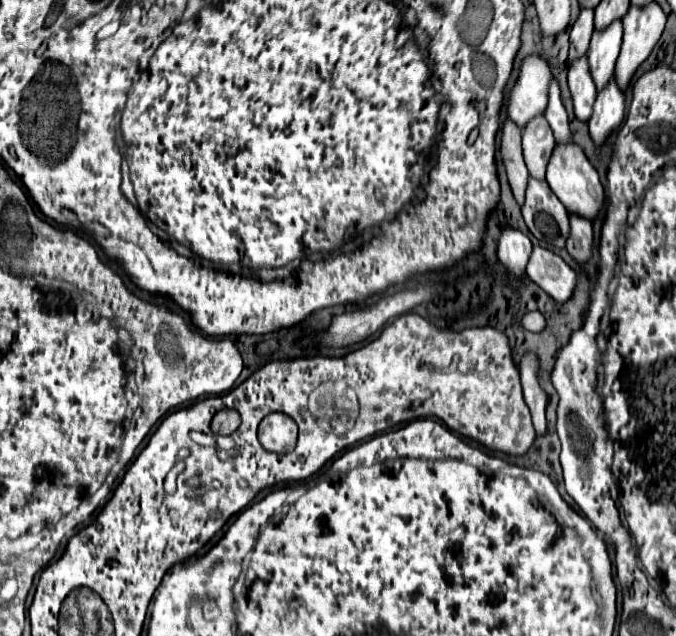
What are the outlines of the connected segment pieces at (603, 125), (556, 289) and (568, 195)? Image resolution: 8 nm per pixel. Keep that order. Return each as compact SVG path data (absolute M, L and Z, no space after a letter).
M612 77L604 89L598 91L594 113L588 121L590 135L596 145L604 143L606 137L622 123L624 119L624 95L616 83L616 77Z
M540 245L532 249L530 261L526 265L526 273L558 303L568 301L576 287L576 271L570 269L570 265L560 255Z
M574 141L558 143L554 147L552 157L548 161L548 167L546 167L546 181L570 213L578 213L578 215L588 217L588 219L594 219L598 215L598 211L604 203L604 187L600 183L598 171L592 167L592 163L584 155L582 147L576 145Z

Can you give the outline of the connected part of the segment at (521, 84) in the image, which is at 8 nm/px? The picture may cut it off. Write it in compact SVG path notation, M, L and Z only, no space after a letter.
M528 55L518 71L518 79L508 95L508 117L524 127L528 119L544 113L548 105L548 79L552 77L550 65L540 55Z

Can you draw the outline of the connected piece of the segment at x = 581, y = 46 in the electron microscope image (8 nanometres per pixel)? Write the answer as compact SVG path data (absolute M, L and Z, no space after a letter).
M582 7L576 23L570 29L570 57L568 61L576 59L576 55L586 55L588 39L594 31L594 11Z

